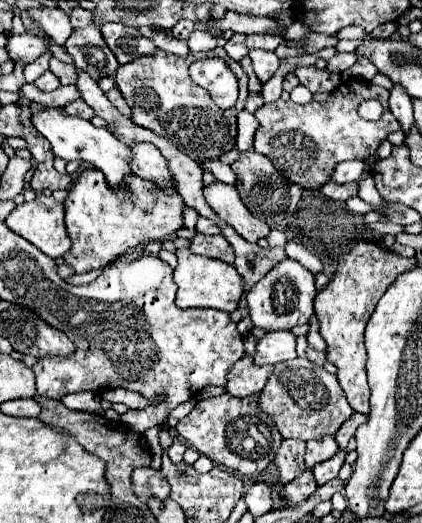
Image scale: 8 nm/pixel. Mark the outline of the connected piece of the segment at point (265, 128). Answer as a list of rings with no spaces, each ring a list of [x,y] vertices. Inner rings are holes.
[[[351,83],[335,89],[325,103],[311,101],[307,105],[297,105],[293,101],[273,101],[255,111],[259,129],[255,135],[255,151],[269,157],[275,169],[279,169],[289,181],[305,187],[319,189],[331,179],[331,173],[337,163],[357,159],[365,161],[375,155],[379,145],[387,139],[389,133],[399,131],[401,125],[389,111],[389,91],[385,87],[367,85],[361,89]],[[367,99],[379,99],[383,105],[383,117],[379,121],[361,119],[357,105]]]

